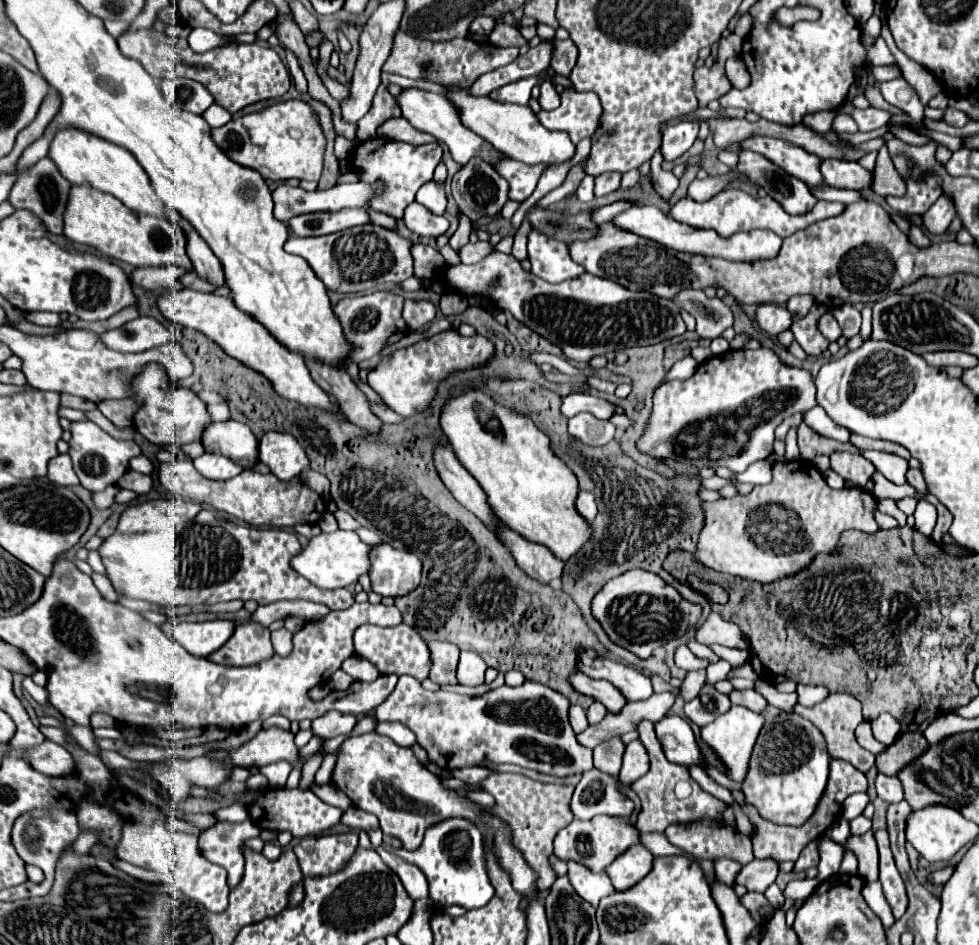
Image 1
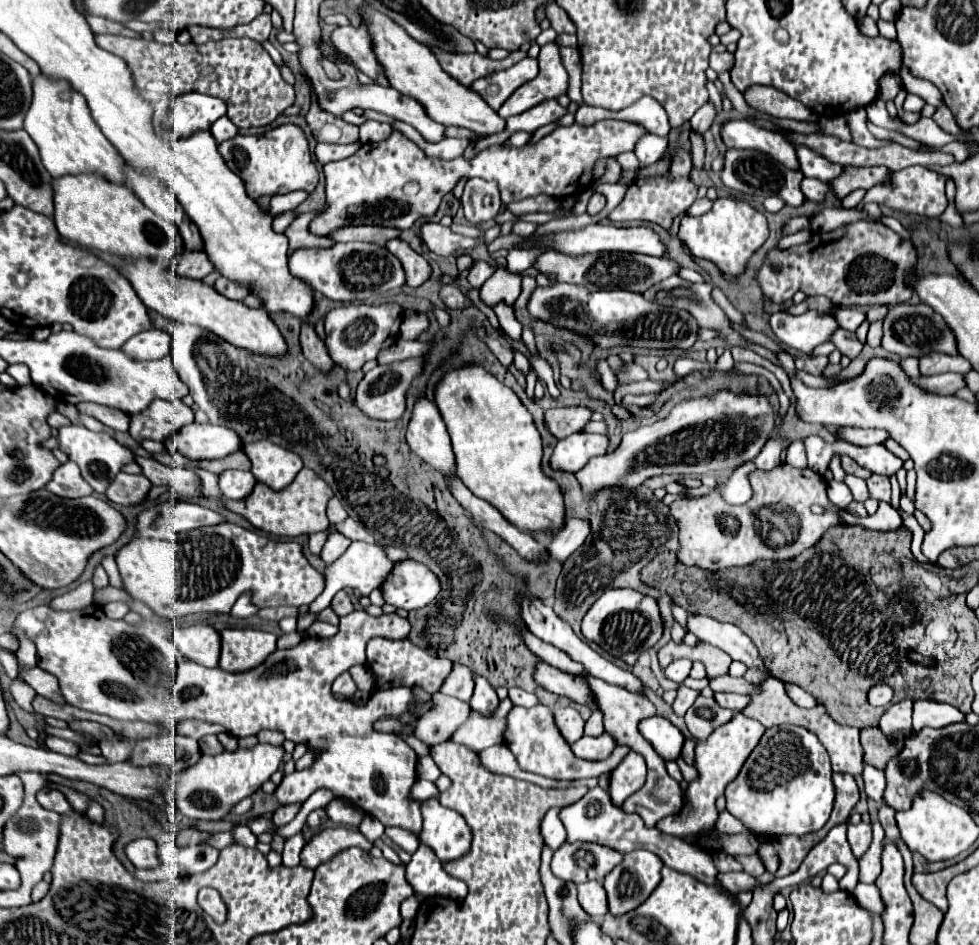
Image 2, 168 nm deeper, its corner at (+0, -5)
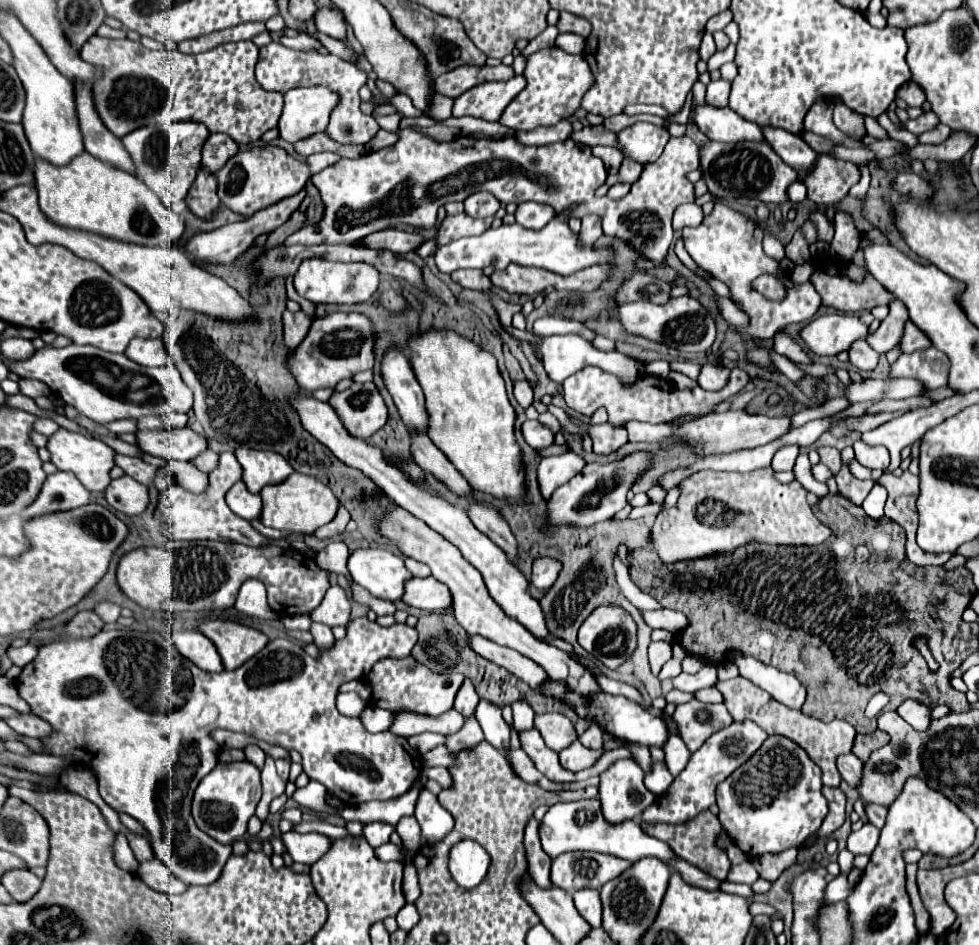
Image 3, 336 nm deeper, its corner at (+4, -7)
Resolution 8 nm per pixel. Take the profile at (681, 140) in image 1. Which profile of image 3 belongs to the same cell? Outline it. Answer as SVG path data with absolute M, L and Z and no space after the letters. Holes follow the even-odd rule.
M724 79L712 81L706 91L706 103L714 107L724 107L728 105L728 95L730 95L730 81L724 81Z

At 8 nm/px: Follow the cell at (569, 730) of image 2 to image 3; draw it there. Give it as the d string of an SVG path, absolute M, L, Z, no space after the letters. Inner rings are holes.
M562 713L536 715L534 717L534 729L540 731L540 735L546 741L546 745L550 749L554 749L556 753L566 749L572 741L578 739L572 721L568 717L564 717Z

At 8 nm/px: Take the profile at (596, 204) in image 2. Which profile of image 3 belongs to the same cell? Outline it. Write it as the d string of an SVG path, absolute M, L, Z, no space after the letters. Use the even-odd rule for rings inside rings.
M586 215L582 219L582 231L580 231L580 247L592 247L602 235L600 227L600 217L596 215Z

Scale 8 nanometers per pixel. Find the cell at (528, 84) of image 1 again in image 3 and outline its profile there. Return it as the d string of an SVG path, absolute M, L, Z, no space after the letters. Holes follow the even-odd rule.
M558 47L542 49L526 57L526 87L504 109L500 123L514 131L532 131L536 127L552 127L562 119L572 117L582 103L582 95L594 85L590 65L582 55L570 55Z

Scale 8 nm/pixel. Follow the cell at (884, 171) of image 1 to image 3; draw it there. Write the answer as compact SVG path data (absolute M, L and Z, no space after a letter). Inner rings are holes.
M818 155L814 167L806 175L798 177L798 181L808 189L808 199L816 205L828 205L830 209L848 195L850 187L858 183L858 179L860 169L854 163L832 155Z

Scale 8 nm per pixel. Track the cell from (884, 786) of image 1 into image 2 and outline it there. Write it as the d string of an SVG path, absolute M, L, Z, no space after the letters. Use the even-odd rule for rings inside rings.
M870 765L864 767L864 791L870 799L882 803L882 793L886 789L886 775L884 771L878 771Z

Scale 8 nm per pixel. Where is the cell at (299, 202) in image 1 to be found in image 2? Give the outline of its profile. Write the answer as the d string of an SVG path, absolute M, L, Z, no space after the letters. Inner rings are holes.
M292 209L290 213L280 213L278 217L274 217L272 227L274 227L278 233L284 233L284 231L286 231L286 227L294 221L294 217L296 217L296 211L294 211L294 209Z

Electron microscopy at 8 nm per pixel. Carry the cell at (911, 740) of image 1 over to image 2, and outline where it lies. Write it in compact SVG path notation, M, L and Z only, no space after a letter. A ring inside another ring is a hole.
M868 727L860 731L860 743L864 747L864 761L880 771L886 769L886 761L898 757L902 751L902 743L906 741L908 733L898 733L892 741L888 741L878 727Z

